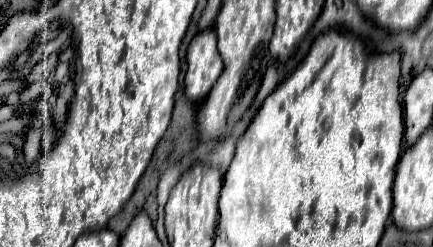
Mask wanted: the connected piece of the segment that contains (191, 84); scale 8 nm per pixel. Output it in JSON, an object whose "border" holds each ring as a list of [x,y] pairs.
{"border":[[[204,30],[188,46],[188,72],[186,72],[186,96],[190,102],[204,102],[210,86],[222,74],[222,60],[216,48],[214,30]]]}

